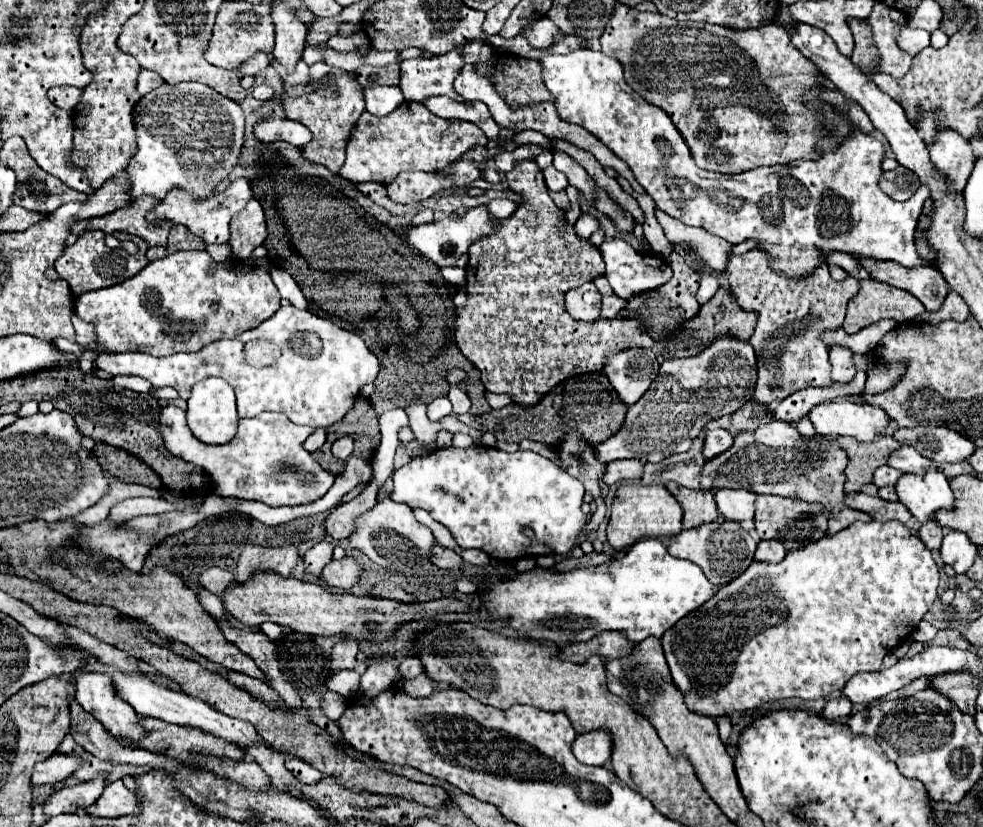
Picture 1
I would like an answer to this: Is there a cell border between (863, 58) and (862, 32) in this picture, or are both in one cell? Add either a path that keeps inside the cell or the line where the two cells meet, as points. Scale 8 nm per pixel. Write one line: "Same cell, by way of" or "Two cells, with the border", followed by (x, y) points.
Same cell, by way of (862, 45)

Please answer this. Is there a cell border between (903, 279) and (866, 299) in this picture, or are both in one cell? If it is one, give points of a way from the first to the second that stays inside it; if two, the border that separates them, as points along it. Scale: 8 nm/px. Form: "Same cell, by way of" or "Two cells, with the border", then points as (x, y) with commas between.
Two cells, with the border (873, 279), (908, 291), (909, 294), (914, 295), (916, 299), (920, 300), (926, 311)

